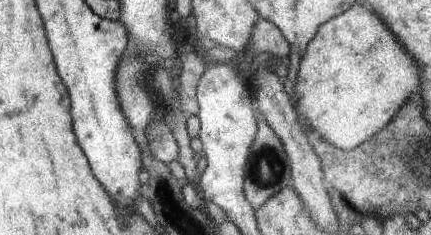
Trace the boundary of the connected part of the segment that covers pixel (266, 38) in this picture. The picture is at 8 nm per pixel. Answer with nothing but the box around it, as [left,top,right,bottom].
[247,18,290,59]

